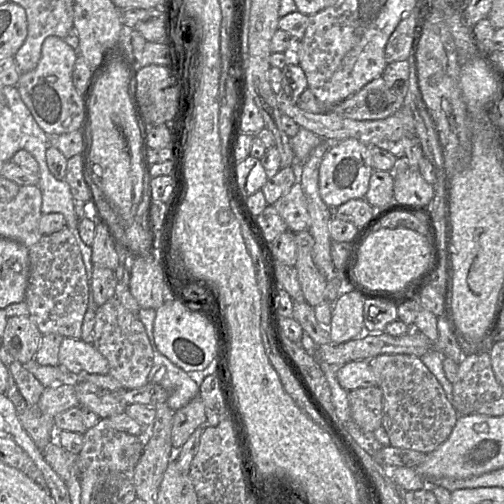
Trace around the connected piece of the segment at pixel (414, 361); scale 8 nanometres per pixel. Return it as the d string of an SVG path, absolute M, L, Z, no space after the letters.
M379 354L370 358L369 364L379 376L383 392L382 427L390 446L430 453L444 443L459 415L423 361L410 354Z

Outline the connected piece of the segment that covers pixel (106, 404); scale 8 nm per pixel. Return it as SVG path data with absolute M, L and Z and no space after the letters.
M77 383L75 390L79 405L93 411L101 419L125 413L126 407L129 405L120 398L113 396L111 391L100 388L92 383Z

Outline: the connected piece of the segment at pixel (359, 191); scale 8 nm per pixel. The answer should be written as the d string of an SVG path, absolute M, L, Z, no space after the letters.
M346 138L331 146L322 158L319 167L319 194L330 208L344 202L364 197L372 174L371 153L368 146L355 138Z

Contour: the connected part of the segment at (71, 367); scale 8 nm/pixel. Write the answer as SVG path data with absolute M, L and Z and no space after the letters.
M64 337L59 349L59 364L66 370L78 374L108 374L107 359L93 346L81 339Z

